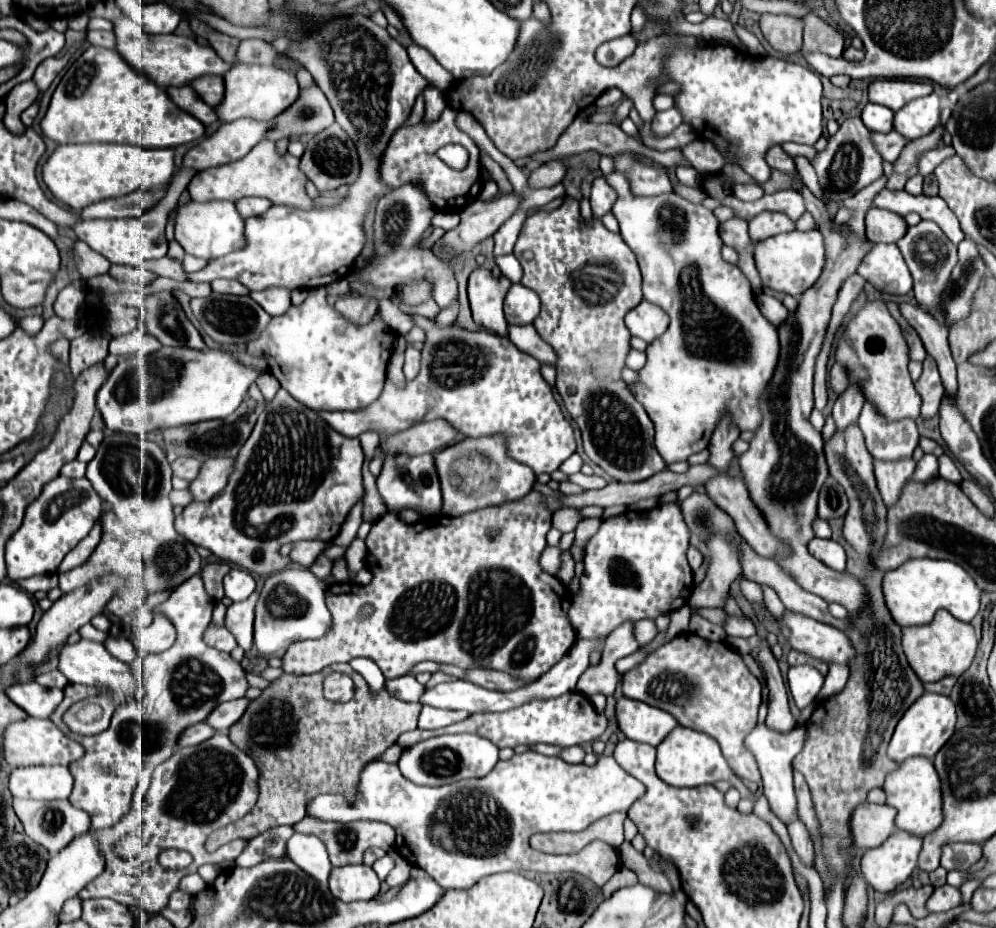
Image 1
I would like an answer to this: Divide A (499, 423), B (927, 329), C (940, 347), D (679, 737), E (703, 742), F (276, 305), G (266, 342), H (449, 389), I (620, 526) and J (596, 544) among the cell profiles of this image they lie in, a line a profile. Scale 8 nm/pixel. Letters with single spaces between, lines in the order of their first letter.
A H
B C
D E
F
G
I J

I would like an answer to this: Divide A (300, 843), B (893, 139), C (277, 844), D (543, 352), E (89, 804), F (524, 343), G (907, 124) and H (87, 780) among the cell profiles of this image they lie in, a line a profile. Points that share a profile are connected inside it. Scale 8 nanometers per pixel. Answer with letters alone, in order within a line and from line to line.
A
B
C
D F
E H
G

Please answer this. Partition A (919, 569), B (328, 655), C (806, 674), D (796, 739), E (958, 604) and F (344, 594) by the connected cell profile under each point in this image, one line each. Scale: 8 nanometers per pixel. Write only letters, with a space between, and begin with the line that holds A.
A E
B F
C
D

